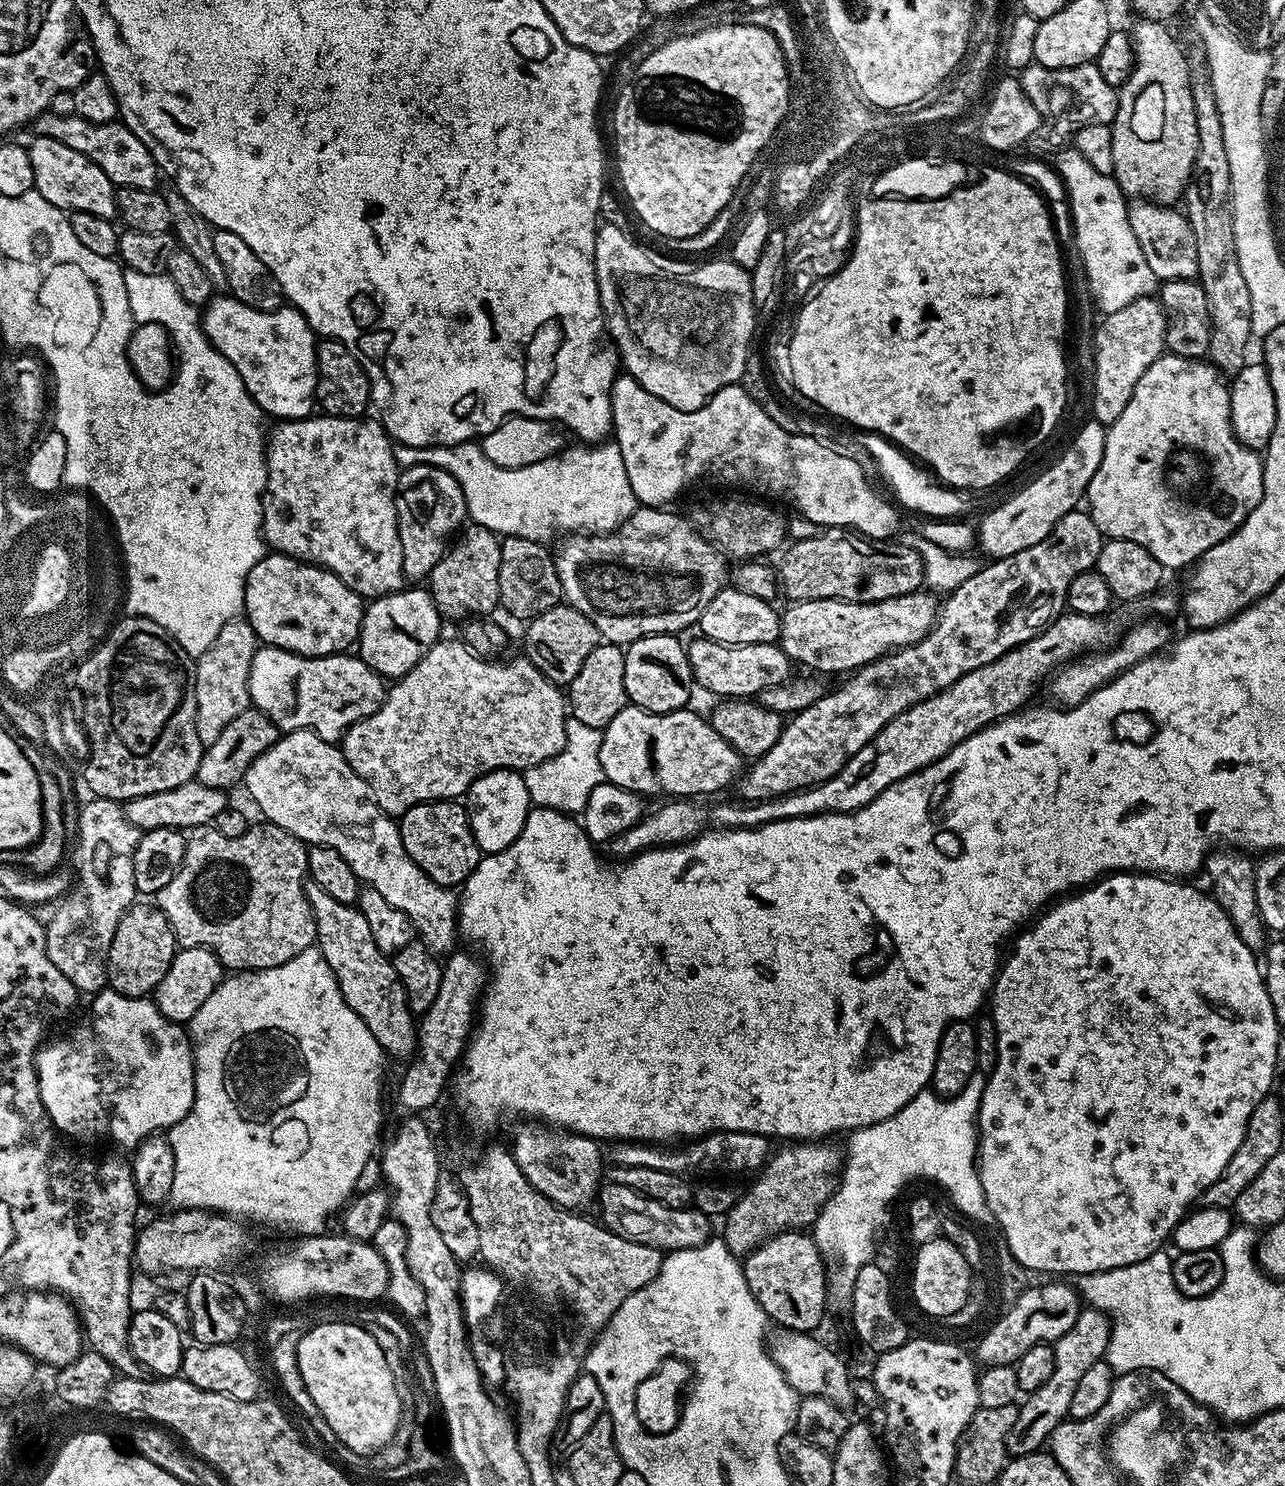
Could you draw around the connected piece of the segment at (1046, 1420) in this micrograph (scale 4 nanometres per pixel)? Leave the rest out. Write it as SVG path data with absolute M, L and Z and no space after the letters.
M1091 1306L1081 1307L1078 1318L1062 1338L1052 1344L1054 1350L1054 1374L1038 1390L1027 1393L1026 1399L1019 1405L1016 1421L1008 1435L1008 1450L1012 1456L1025 1456L1039 1452L1051 1441L1052 1432L1060 1423L1069 1419L1068 1411L1078 1381L1086 1375L1086 1370L1094 1362L1105 1359L1112 1333L1112 1322L1107 1312Z

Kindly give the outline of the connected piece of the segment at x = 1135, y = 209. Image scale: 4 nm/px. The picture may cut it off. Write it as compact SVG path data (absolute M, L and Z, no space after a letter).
M1136 202L1128 209L1130 229L1141 244L1146 256L1147 265L1154 270L1157 281L1196 280L1198 277L1198 245L1194 242L1194 230L1190 226L1187 215L1183 211L1175 212L1172 206L1163 206L1151 202Z

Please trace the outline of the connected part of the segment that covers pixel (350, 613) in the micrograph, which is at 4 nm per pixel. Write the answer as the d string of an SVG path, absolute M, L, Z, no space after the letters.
M265 554L264 557L254 566L254 570L250 570L250 574L246 578L246 586L244 587L244 611L249 624L256 631L257 641L263 642L265 645L273 648L281 648L287 652L297 652L300 656L335 656L344 654L349 651L348 648L357 643L360 638L360 627L362 626L362 618L364 617L365 601L357 592L350 590L350 586L346 586L333 572L328 572L325 568L321 568L319 564L309 564L303 560L295 560L292 556L282 556L279 554Z

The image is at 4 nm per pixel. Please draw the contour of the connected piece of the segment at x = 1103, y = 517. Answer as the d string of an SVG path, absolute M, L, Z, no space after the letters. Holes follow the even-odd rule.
M1161 358L1156 361L1155 368L1151 368L1148 375L1141 378L1140 384L1134 386L1132 400L1126 402L1123 416L1119 416L1114 424L1107 425L1106 428L1106 455L1100 463L1100 471L1094 474L1090 489L1092 521L1100 527L1105 537L1129 540L1146 546L1146 550L1150 550L1150 554L1158 558L1165 570L1180 568L1183 564L1195 565L1201 559L1201 550L1198 550L1198 544L1194 540L1196 530L1192 528L1202 528L1202 536L1204 532L1208 532L1208 508L1202 506L1208 500L1194 500L1188 506L1186 514L1180 516L1180 522L1172 528L1172 520L1176 520L1172 512L1176 512L1176 508L1172 508L1172 496L1168 496L1168 492L1164 492L1164 484L1160 484L1160 464L1166 464L1164 456L1168 456L1168 448L1172 448L1172 444L1196 444L1196 448L1209 448L1208 440L1220 437L1218 455L1221 481L1224 483L1224 512L1234 512L1238 520L1245 520L1250 510L1254 510L1254 506L1258 506L1260 501L1262 460L1251 448L1244 447L1228 423L1230 388L1225 382L1222 373L1207 359ZM1194 512L1202 516L1190 518Z

